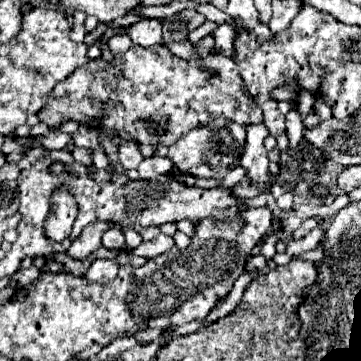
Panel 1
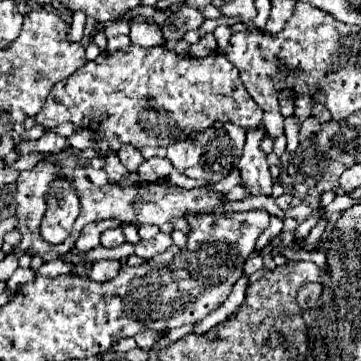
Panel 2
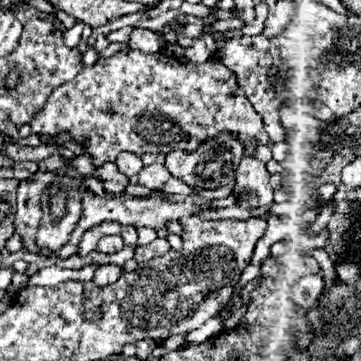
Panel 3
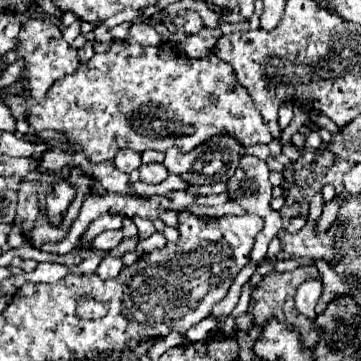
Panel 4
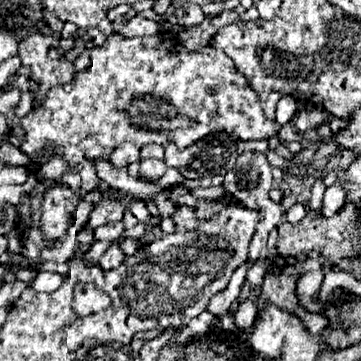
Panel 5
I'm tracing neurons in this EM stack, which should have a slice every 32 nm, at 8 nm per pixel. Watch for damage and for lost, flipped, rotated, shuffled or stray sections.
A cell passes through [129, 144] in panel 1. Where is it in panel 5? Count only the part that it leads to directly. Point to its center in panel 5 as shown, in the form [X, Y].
[127, 153]

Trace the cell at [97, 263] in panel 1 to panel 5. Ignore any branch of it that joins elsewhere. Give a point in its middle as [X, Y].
[113, 258]

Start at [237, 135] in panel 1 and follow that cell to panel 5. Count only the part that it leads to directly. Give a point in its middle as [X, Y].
[215, 155]

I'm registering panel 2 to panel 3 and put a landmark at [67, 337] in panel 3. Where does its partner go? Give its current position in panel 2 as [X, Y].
[67, 332]

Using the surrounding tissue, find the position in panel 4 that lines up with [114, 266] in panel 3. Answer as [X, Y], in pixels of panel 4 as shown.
[114, 261]

